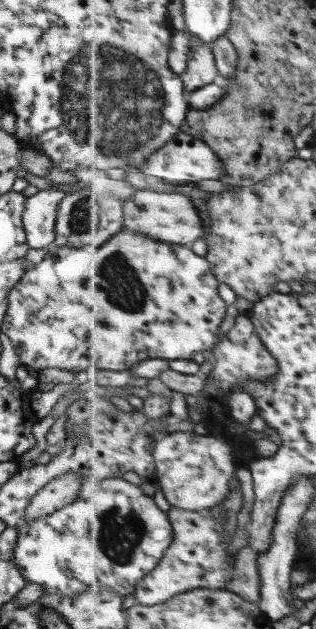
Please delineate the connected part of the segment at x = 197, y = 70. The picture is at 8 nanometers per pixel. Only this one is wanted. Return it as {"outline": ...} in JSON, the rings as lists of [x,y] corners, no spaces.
{"outline":[[[191,33],[193,38],[193,50],[189,56],[188,67],[181,76],[184,78],[187,96],[204,86],[213,84],[215,78],[220,74],[217,68],[214,51],[209,49],[209,44]]]}

